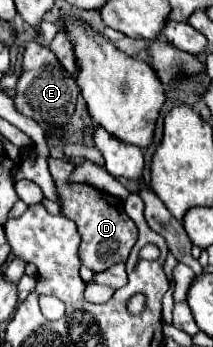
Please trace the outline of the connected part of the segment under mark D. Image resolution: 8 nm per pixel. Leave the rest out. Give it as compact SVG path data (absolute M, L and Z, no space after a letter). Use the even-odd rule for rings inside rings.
M49 157L47 163L49 163L49 173L55 181L61 215L75 221L75 225L77 225L77 233L81 237L81 245L79 245L81 265L99 273L117 263L125 263L127 255L131 253L133 245L137 243L139 231L137 231L137 225L133 223L133 219L125 213L123 201L105 191L99 191L93 185L69 183L69 175L75 169L73 163L69 163L65 159L53 159L53 157Z

